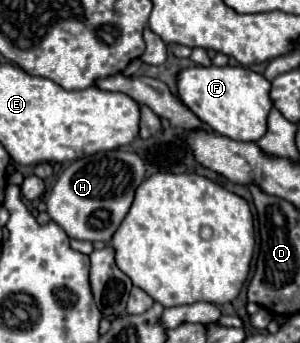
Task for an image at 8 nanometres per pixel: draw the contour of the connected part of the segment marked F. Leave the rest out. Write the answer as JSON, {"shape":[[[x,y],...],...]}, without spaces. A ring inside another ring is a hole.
{"shape":[[[243,66],[183,68],[177,74],[177,96],[211,130],[239,142],[257,142],[265,134],[265,116],[273,106],[265,76]]]}

